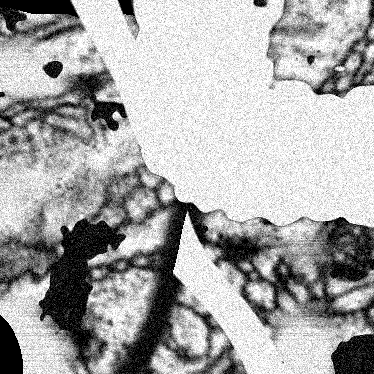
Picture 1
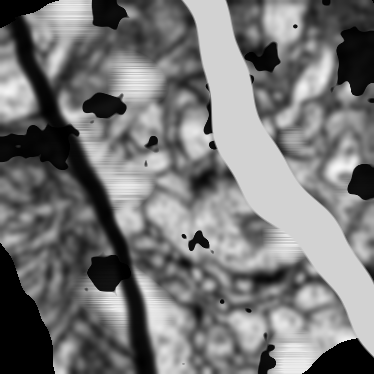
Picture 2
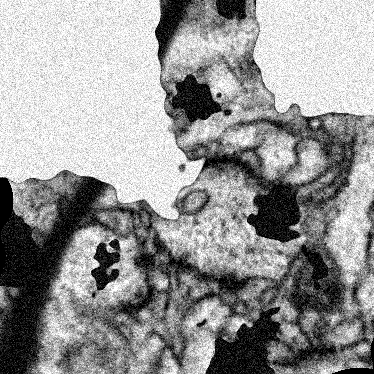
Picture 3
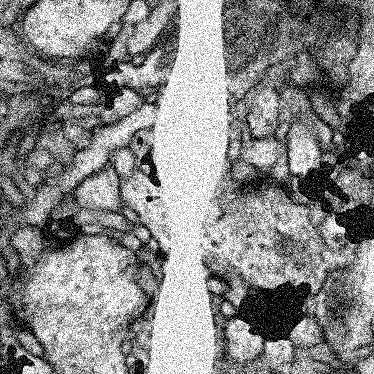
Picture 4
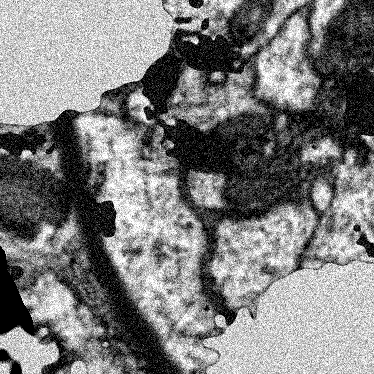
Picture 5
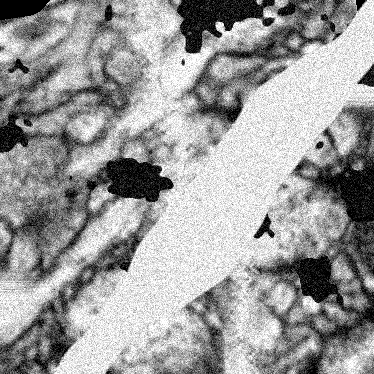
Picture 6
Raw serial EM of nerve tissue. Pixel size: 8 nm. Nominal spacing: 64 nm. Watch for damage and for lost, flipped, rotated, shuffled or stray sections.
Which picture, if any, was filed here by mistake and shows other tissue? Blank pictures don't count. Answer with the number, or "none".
5

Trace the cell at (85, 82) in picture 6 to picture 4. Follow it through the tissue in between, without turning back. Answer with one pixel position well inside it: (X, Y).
(159, 18)

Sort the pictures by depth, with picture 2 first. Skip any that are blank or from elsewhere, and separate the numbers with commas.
2, 4, 3, 1, 6

